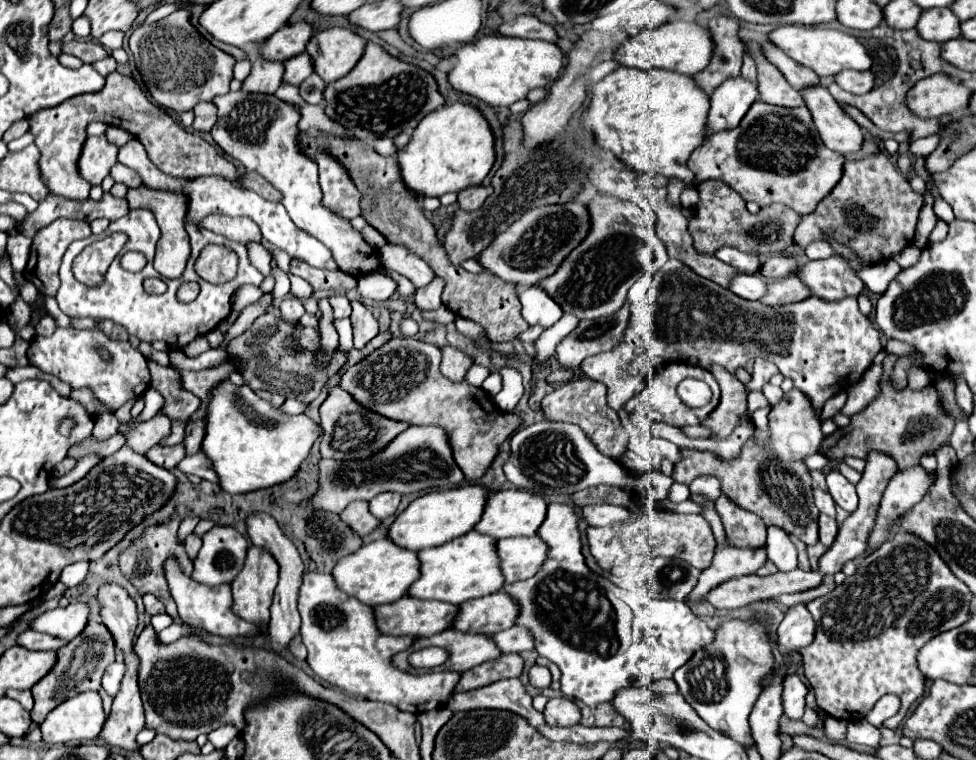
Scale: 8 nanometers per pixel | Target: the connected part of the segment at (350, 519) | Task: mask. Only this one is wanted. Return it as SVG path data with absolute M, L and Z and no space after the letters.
M356 500L356 502L348 504L348 508L344 508L340 518L362 538L380 526L380 520L370 514L366 500Z

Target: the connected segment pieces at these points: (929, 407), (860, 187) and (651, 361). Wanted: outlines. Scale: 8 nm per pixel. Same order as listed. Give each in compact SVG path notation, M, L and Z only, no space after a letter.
M888 354L884 358L884 376L880 382L882 394L866 410L852 416L848 426L838 428L830 436L826 436L824 444L820 446L820 454L824 454L826 458L830 458L830 454L850 454L866 460L868 452L874 450L892 456L892 460L896 460L898 464L898 470L906 470L918 466L922 456L936 454L936 450L948 442L954 430L954 420L952 416L944 416L944 408L940 408L940 396L936 396L936 386L928 384L928 388L922 388L920 392L914 392L910 388L892 388L890 376L896 360L898 356L894 354Z
M886 152L844 162L844 172L836 188L832 188L814 212L800 218L794 242L806 248L812 240L820 240L826 230L834 230L834 238L856 250L866 262L888 262L892 254L912 242L922 204L924 196L910 188L908 178Z
M670 258L656 272L654 330L648 334L628 328L616 348L584 360L580 368L592 380L606 384L608 406L620 410L628 398L646 386L654 370L670 362L686 360L706 370L712 364L722 364L734 374L748 358L762 356L774 362L784 376L792 378L794 386L822 410L828 398L836 392L846 392L860 380L880 350L880 332L858 310L854 296L838 302L814 296L774 308L738 298L734 292L700 278L680 260Z

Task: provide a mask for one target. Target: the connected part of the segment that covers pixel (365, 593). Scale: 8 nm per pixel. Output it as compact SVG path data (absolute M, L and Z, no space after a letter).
M382 538L364 544L358 552L340 560L332 576L338 588L342 588L346 594L358 598L364 604L378 606L378 604L396 602L408 592L412 582L420 578L420 560L418 560L418 552L396 546L390 538Z

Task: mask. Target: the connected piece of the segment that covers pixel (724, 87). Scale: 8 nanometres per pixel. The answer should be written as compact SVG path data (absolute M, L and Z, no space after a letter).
M736 76L720 84L710 96L710 114L708 114L708 132L720 132L724 128L736 128L742 116L748 112L756 100L758 90L756 82Z

